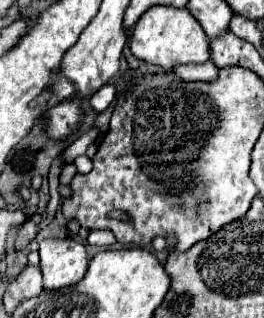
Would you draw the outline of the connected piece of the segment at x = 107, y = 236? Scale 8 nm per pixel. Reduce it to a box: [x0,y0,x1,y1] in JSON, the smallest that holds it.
[88,230,116,246]

